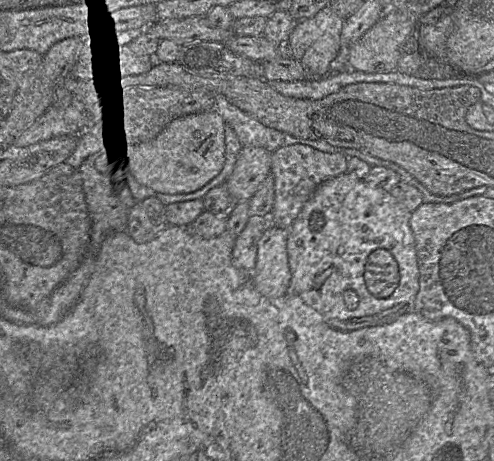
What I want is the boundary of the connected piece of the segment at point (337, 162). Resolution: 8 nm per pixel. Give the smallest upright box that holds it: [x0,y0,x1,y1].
[271,145,348,230]

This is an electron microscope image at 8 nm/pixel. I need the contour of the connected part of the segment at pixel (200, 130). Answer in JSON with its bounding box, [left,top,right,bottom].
[119,111,225,194]

